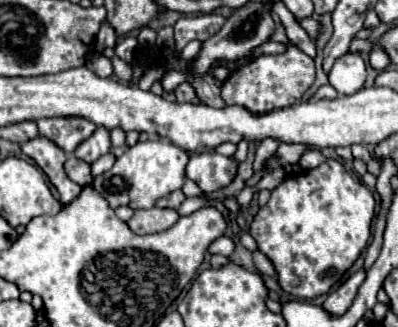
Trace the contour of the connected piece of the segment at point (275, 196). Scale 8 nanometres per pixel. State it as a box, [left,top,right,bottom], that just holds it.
[250,160,376,298]

